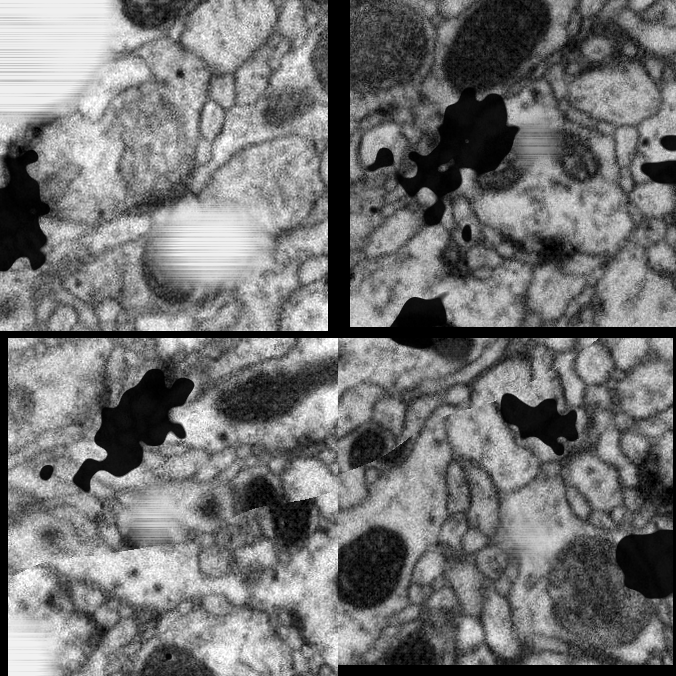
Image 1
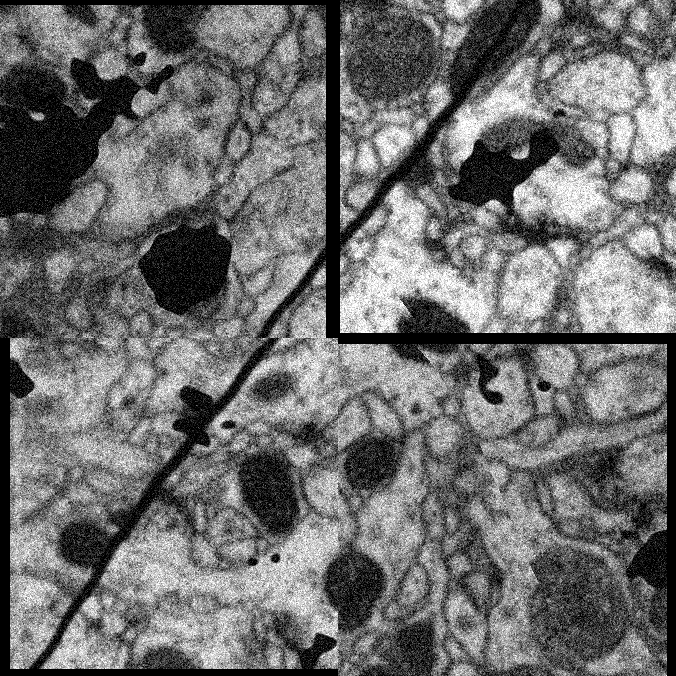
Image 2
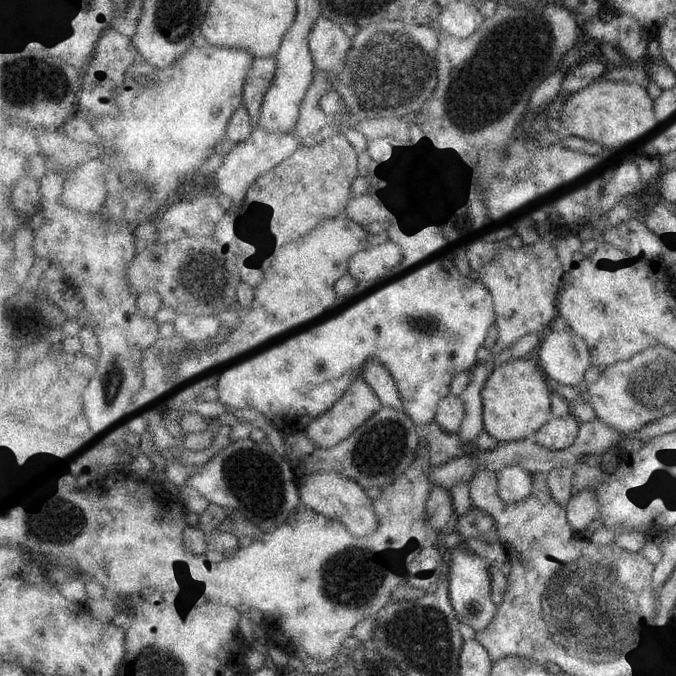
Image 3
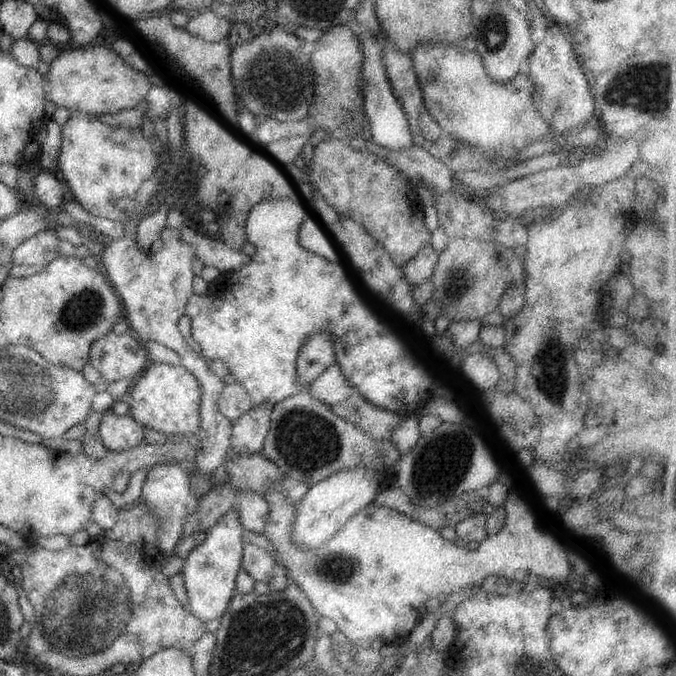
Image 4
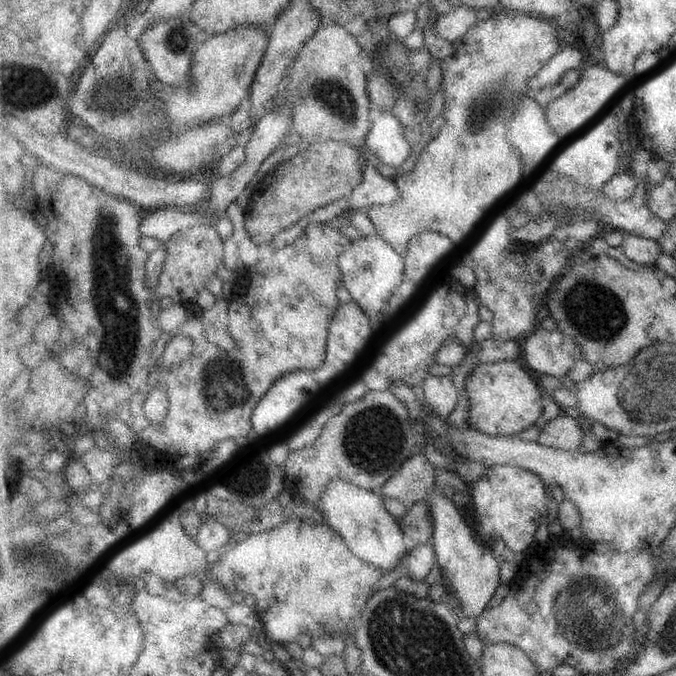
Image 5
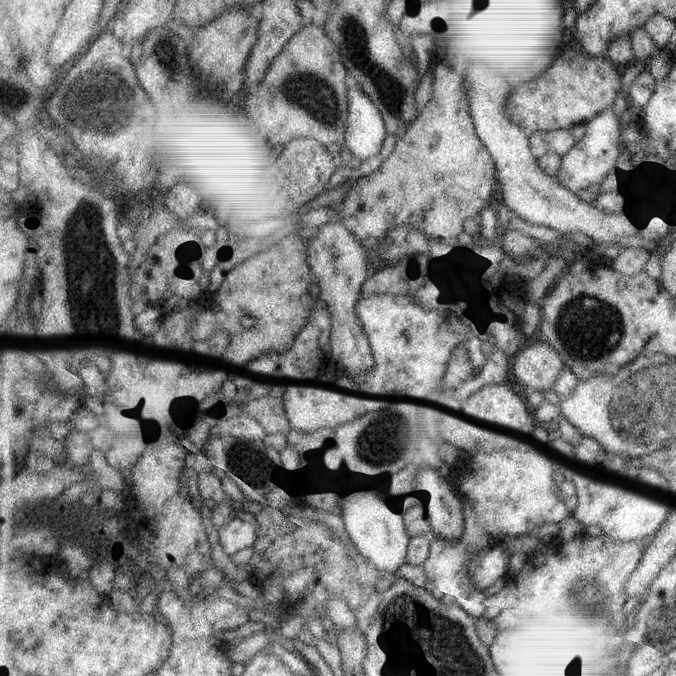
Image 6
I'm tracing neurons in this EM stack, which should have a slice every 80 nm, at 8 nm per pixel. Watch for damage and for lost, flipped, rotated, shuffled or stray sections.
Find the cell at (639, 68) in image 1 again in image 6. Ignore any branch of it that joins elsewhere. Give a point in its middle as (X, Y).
(577, 89)

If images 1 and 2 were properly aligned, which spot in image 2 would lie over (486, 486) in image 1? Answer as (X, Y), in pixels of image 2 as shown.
(465, 510)

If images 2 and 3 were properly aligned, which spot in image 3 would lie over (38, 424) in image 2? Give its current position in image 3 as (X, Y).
(19, 426)

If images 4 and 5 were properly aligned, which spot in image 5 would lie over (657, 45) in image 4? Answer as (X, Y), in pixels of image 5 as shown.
(14, 41)

